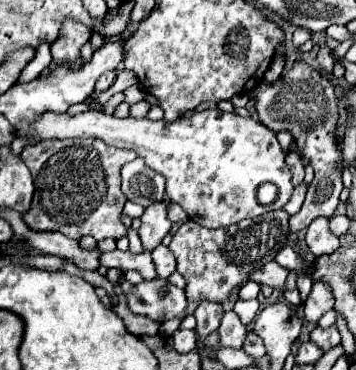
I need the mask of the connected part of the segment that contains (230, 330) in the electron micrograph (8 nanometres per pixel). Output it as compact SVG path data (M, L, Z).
M228 311L222 315L220 321L220 343L224 343L224 347L234 347L234 349L242 349L244 339L246 339L246 327L240 323L238 315L234 311Z

